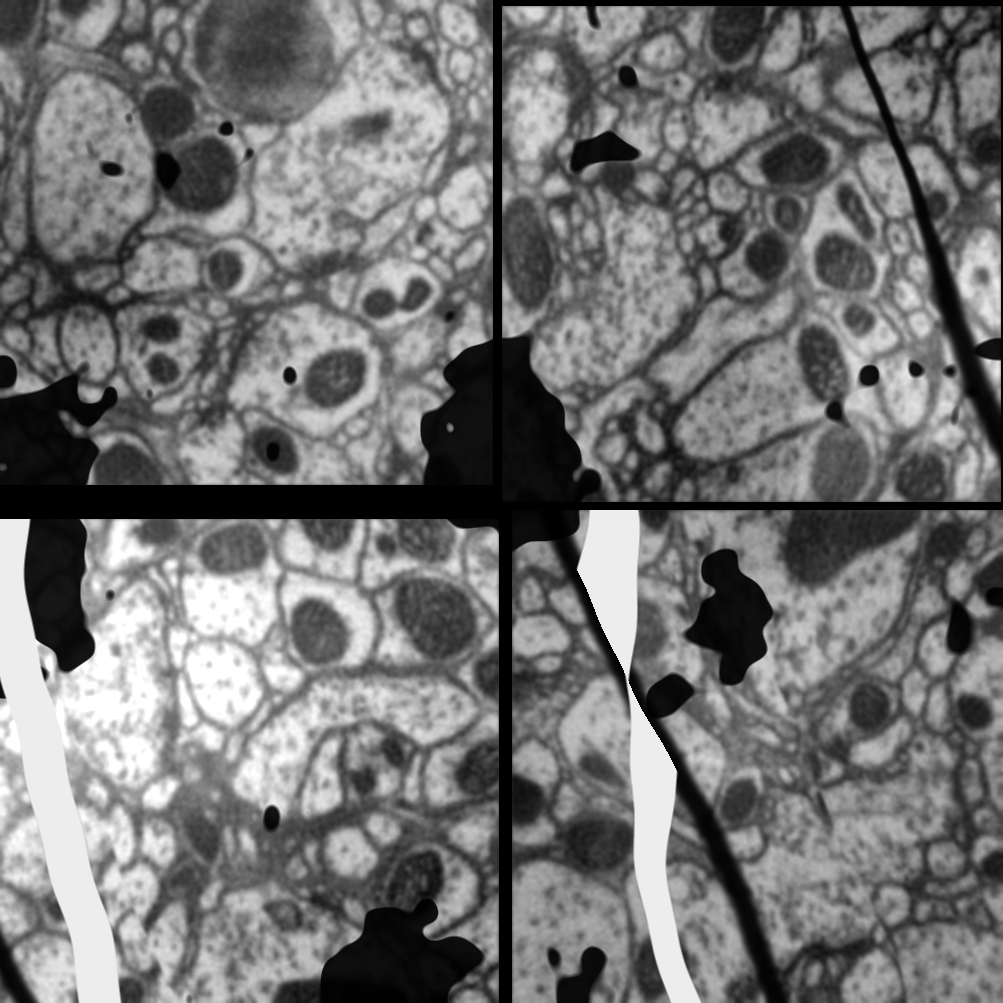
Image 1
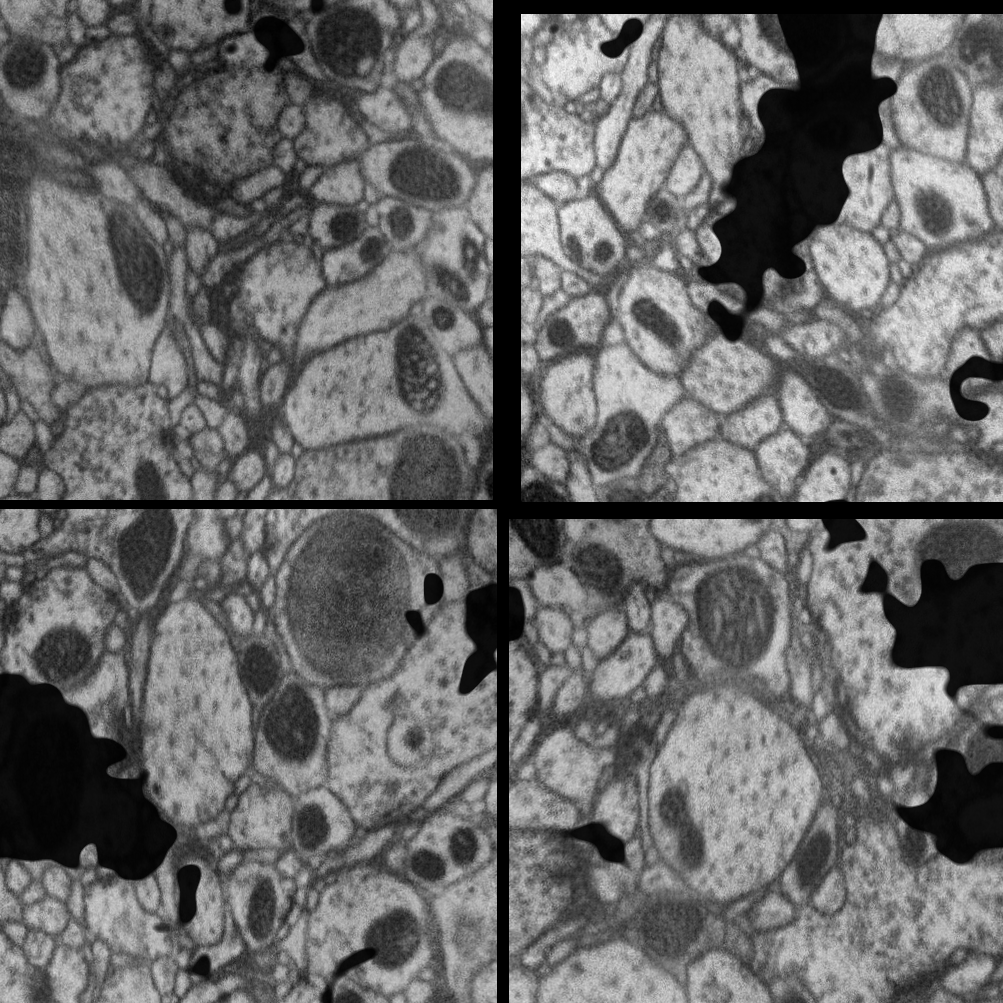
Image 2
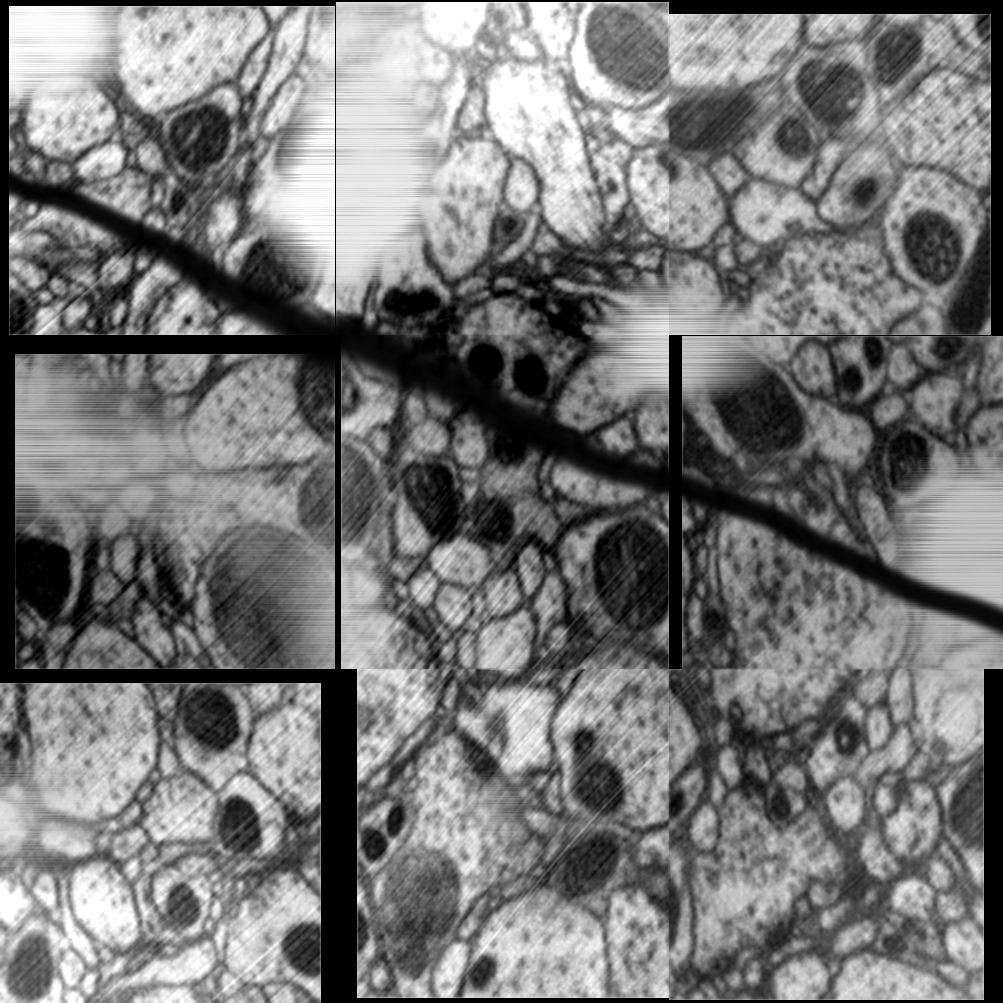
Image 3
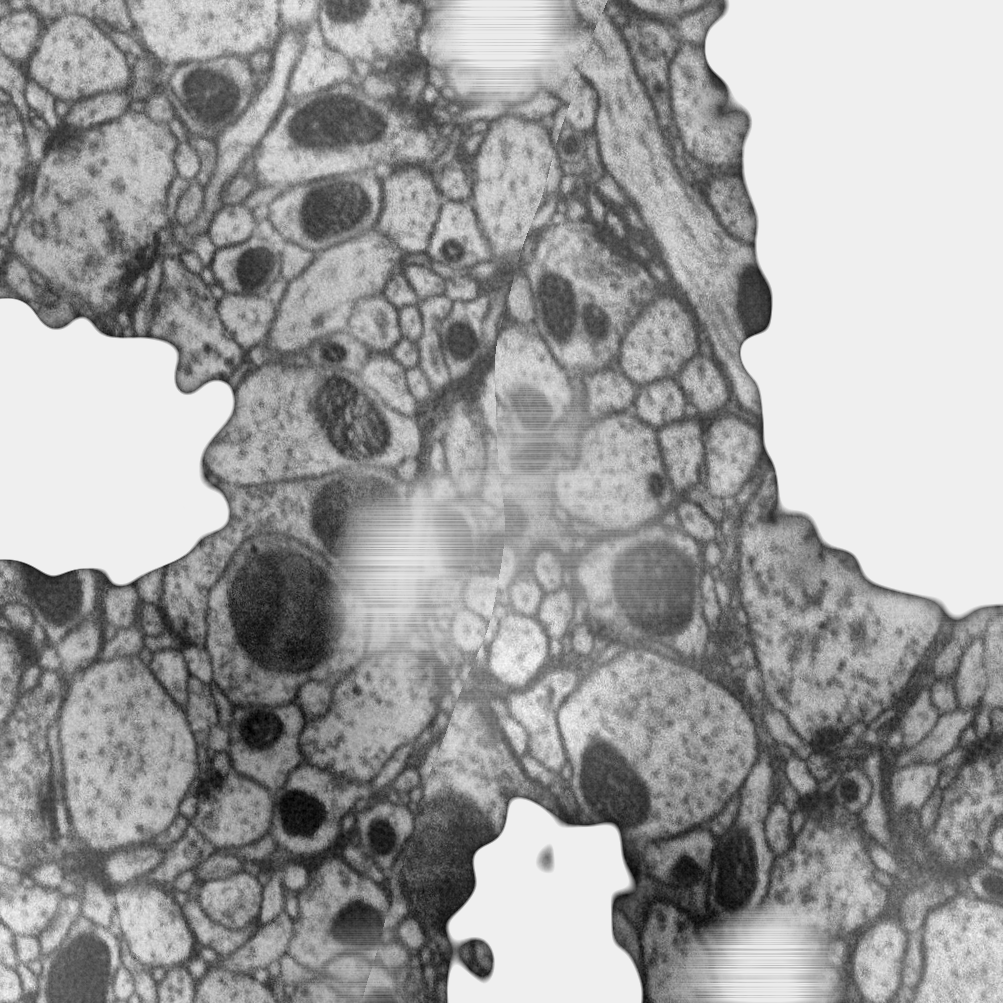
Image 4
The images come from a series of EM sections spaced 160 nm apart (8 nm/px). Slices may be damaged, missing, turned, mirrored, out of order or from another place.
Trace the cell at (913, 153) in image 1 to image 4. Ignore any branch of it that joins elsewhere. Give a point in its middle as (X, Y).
(458, 242)

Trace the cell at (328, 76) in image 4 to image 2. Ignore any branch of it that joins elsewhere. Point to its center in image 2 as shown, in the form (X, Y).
(417, 53)

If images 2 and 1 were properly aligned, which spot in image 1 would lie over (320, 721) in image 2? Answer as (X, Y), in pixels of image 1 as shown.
(238, 167)

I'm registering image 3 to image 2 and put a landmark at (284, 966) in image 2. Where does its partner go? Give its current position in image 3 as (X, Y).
(209, 964)

